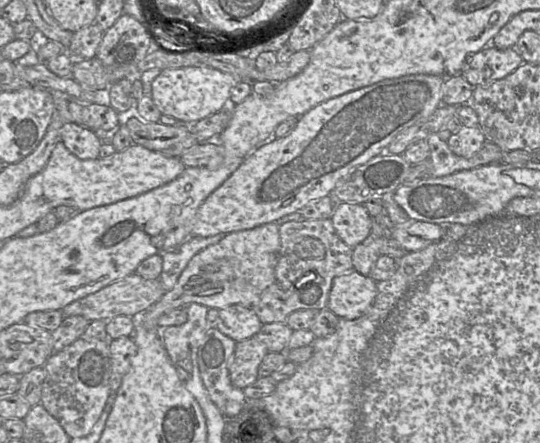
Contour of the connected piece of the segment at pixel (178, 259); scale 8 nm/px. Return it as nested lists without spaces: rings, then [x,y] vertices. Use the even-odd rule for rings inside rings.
[[[217,234],[209,237],[191,236],[175,249],[164,253],[163,267],[160,281],[165,291],[171,290],[177,283],[181,273],[189,261],[200,251],[210,245],[218,243],[226,234]]]

